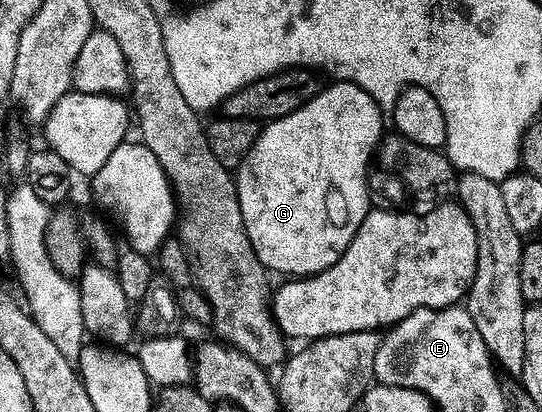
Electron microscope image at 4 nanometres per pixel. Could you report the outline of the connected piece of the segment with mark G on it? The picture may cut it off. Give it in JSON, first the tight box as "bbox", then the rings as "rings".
{"bbox":[234,81,385,277],"rings":[[[332,81],[329,84],[329,87],[328,84],[321,86],[316,96],[310,101],[306,101],[298,109],[294,109],[294,113],[281,119],[265,122],[260,128],[260,134],[257,135],[254,145],[248,154],[240,160],[239,167],[235,168],[234,171],[236,192],[242,209],[242,221],[246,225],[250,245],[254,249],[258,261],[265,269],[269,272],[281,271],[284,277],[311,277],[329,271],[338,262],[344,250],[352,244],[354,233],[358,233],[362,221],[368,216],[370,210],[370,204],[368,204],[368,166],[371,163],[373,166],[374,156],[377,154],[380,140],[385,134],[385,116],[379,105],[370,97],[370,93],[366,93],[358,85],[343,81]]]}

